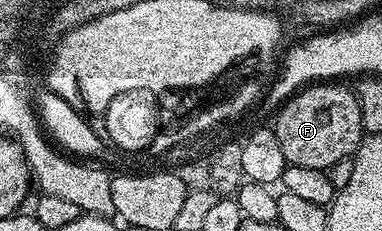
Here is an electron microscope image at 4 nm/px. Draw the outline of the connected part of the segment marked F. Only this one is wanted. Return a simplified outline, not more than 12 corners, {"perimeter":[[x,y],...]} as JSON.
{"perimeter":[[321,81],[275,112],[285,164],[327,169],[366,132],[351,86]]}

